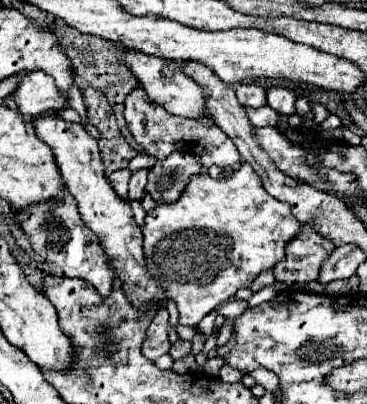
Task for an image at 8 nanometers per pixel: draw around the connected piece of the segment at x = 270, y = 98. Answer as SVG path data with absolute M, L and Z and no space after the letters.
M273 86L273 88L267 90L267 104L269 104L273 110L285 114L285 116L289 116L289 114L295 112L295 98L297 98L297 96L295 96L295 92L293 92L291 88Z

